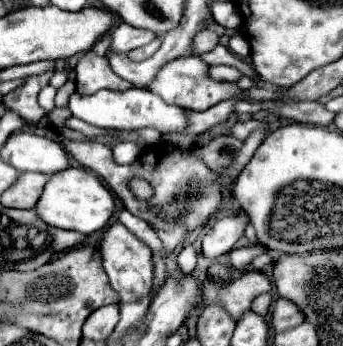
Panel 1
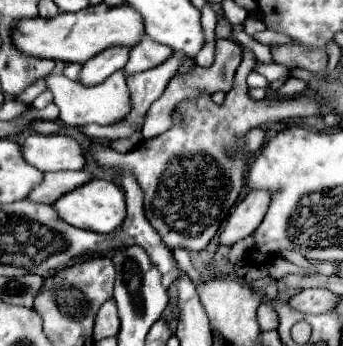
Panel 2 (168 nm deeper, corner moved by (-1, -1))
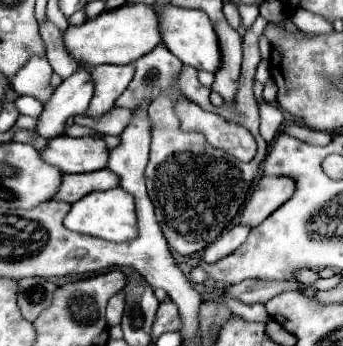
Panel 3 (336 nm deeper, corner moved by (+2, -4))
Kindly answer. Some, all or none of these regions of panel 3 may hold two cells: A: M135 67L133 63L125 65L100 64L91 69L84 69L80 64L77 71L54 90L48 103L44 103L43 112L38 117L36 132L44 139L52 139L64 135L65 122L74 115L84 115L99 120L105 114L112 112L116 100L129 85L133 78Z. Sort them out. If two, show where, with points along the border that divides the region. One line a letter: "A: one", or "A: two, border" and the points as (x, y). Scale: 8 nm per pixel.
A: two, border (91, 69), (93, 92), (84, 114)

